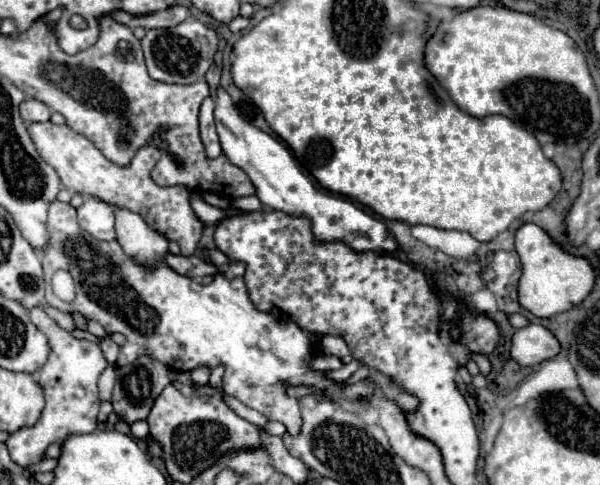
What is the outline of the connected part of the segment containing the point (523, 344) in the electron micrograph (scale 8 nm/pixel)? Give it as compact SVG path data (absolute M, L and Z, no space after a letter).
M531 324L527 328L517 330L513 336L511 356L521 366L537 366L543 360L555 358L559 352L561 352L559 340L545 326Z

